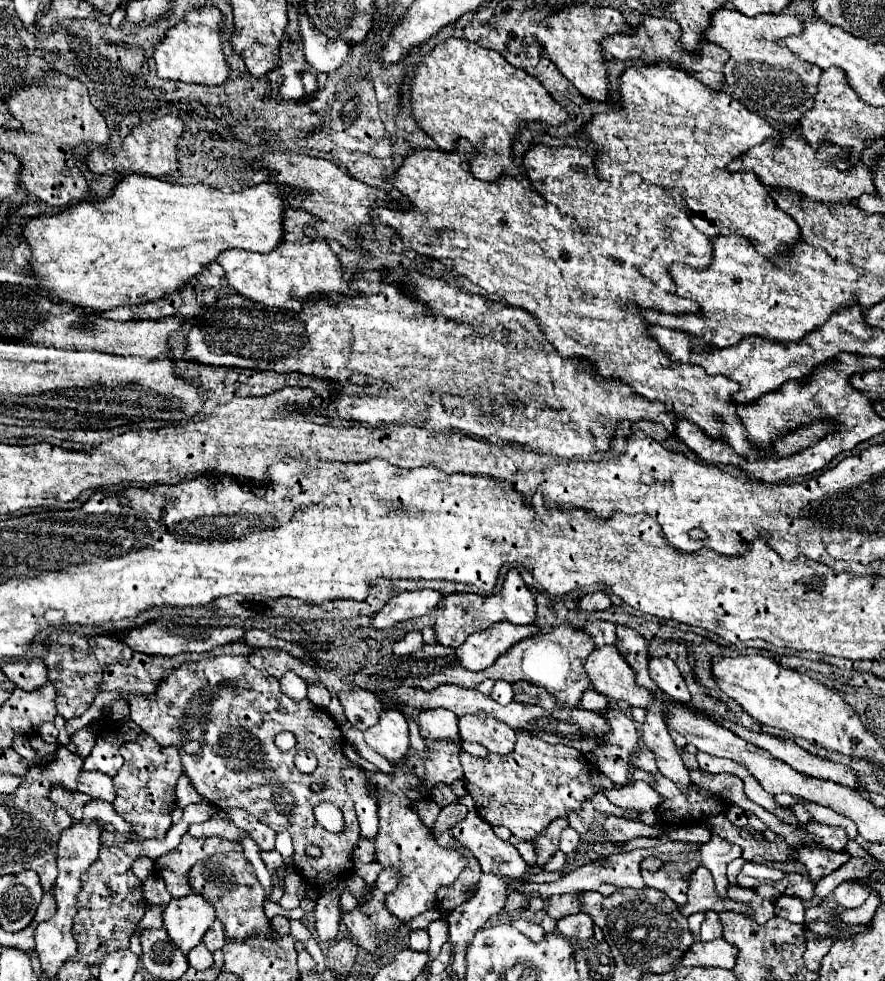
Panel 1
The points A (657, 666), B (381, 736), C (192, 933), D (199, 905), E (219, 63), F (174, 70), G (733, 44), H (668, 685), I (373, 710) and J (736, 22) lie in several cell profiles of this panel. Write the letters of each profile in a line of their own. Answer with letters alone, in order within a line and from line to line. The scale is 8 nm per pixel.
A H
B
C D
E F
G J
I

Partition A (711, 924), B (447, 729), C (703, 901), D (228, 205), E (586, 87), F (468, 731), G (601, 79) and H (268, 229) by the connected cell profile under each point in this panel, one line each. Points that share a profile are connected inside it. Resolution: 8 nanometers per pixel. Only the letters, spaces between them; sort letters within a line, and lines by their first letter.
A
B
C
D H
E G
F

